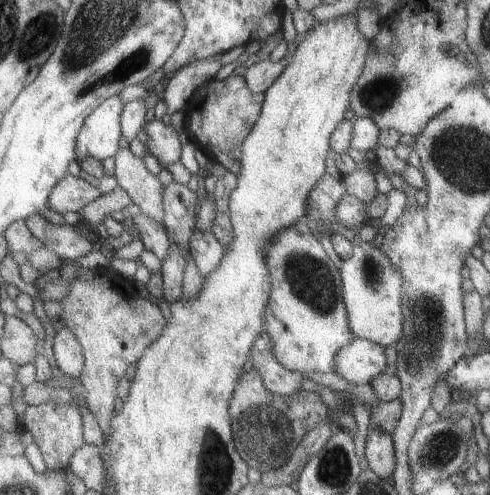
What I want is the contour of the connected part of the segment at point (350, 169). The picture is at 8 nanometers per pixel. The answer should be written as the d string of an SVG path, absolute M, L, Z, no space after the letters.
M340 154L343 178L341 180L346 193L355 196L367 204L379 195L377 191L376 173L369 168L357 169L356 164L346 154Z

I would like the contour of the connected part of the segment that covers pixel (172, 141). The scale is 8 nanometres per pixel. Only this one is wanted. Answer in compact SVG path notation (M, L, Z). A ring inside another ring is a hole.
M154 118L145 124L141 137L148 152L163 166L177 163L181 158L179 134L170 124L165 124L163 120Z

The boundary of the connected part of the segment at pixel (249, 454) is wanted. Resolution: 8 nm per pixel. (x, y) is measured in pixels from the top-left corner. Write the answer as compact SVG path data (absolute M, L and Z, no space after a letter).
M256 368L245 372L231 402L232 430L237 451L250 468L261 474L282 468L292 458L304 437L319 424L330 420L330 409L319 393L299 390L292 396L270 392Z

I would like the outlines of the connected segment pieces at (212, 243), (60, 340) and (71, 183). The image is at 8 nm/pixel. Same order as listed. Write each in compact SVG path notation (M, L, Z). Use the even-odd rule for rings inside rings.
M196 228L190 241L190 254L204 278L217 269L224 253L224 245L212 231Z
M67 328L53 333L50 337L53 342L54 356L58 368L67 377L80 377L84 370L84 349L73 332Z
M65 176L64 180L53 188L49 208L57 212L81 213L90 203L103 197L103 190L93 186L77 176Z

